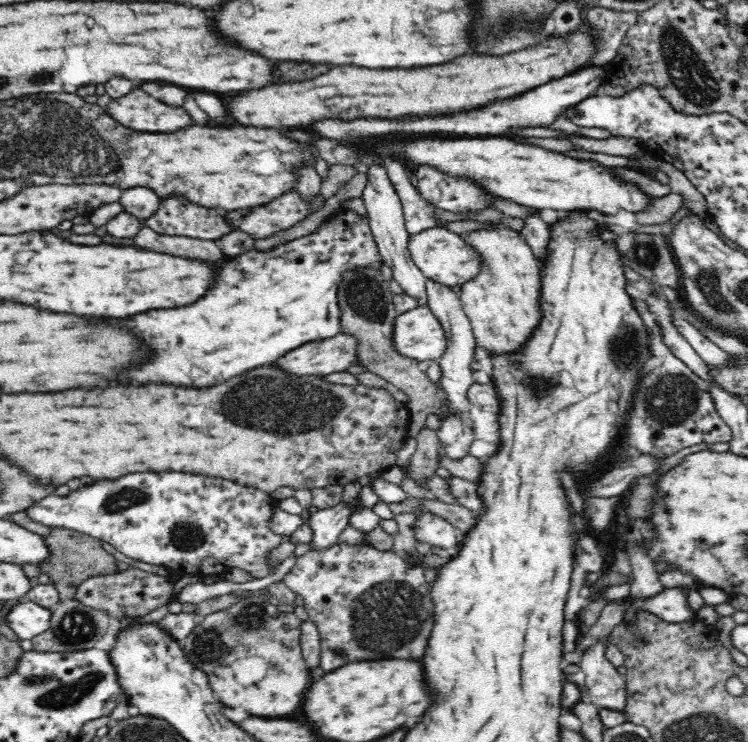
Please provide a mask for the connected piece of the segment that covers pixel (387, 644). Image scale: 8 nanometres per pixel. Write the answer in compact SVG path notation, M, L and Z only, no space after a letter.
M342 541L332 545L325 551L308 551L304 555L295 560L295 565L283 578L290 590L296 594L300 594L304 599L303 606L307 612L308 620L312 621L320 634L320 668L330 672L336 670L350 661L369 661L369 660L392 660L392 658L400 658L400 660L418 660L422 658L424 650L426 650L426 642L430 638L433 630L434 622L434 601L431 597L432 583L428 583L424 579L424 569L420 564L409 565L408 561L404 561L393 550L381 551L368 545L348 545L348 542Z

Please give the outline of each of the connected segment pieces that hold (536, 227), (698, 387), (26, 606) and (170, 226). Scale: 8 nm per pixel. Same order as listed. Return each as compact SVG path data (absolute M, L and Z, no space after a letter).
M528 206L527 212L528 215L520 218L523 221L523 226L520 230L521 236L532 248L536 258L539 261L544 260L546 258L546 246L550 242L549 224L542 219L538 208Z
M641 294L633 300L633 307L648 325L652 355L654 358L664 357L664 362L660 368L652 370L642 380L636 392L624 438L629 449L632 452L668 457L682 448L688 448L700 442L716 444L716 442L732 440L731 429L723 422L714 407L708 384L696 376L684 362L678 360L670 348L664 344L660 336L660 327L658 323L650 320L648 307L644 304Z
M24 600L10 605L3 615L19 638L32 639L50 629L51 611L35 602Z
M178 197L161 200L157 213L142 223L158 234L198 240L215 241L233 231L220 211L190 204L186 199Z

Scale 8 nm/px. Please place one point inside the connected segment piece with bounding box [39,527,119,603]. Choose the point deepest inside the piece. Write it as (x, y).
(75, 556)

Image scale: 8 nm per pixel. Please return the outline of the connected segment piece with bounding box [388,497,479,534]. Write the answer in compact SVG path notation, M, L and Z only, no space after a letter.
M408 497L402 502L390 503L388 507L394 515L404 513L432 513L457 528L459 534L468 532L478 518L478 511L468 510L462 505L446 504L440 500L421 500Z

